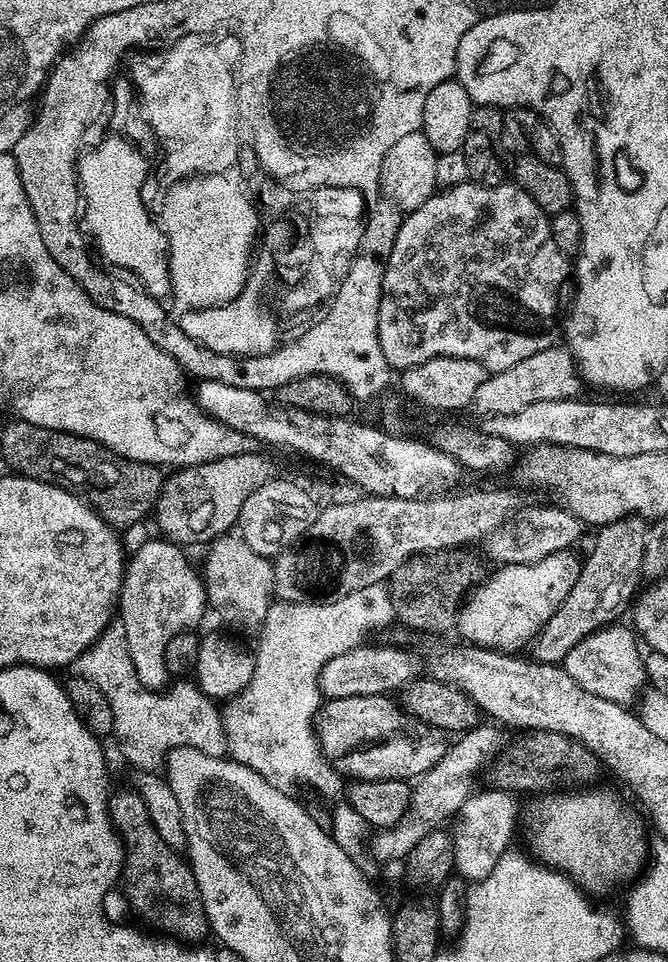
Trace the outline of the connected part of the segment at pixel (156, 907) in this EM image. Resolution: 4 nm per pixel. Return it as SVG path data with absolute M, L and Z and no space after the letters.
M134 790L113 791L108 798L108 813L124 844L122 888L124 884L124 896L129 906L149 924L149 929L165 937L189 946L203 941L200 939L209 935L210 925L192 865L165 842L162 834L158 834L146 810L146 802L142 802Z

